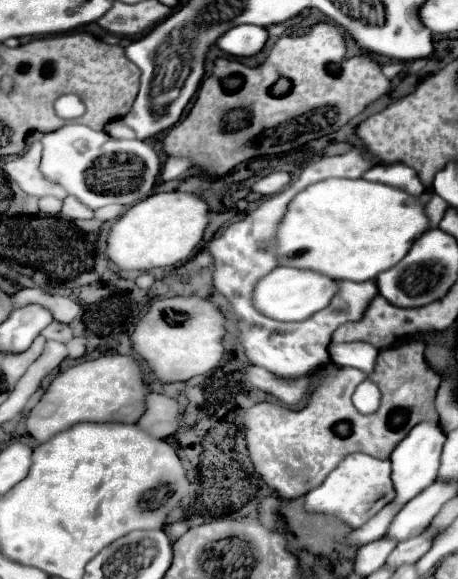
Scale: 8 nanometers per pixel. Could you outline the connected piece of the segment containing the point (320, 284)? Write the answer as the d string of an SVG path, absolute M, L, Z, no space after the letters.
M275 268L271 274L261 278L253 292L253 302L259 312L281 322L299 322L331 304L331 298L339 292L339 282L319 274L315 270L291 270Z

